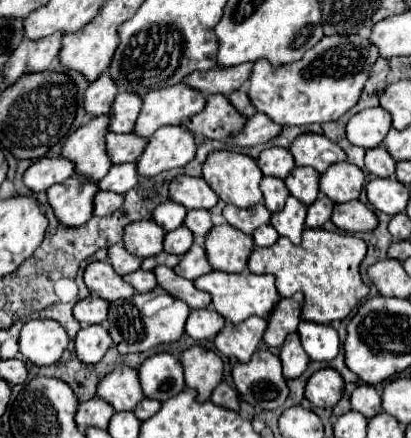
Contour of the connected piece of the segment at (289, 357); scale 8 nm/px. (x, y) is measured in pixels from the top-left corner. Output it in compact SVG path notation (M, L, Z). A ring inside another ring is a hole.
M290 333L280 347L280 361L282 361L282 373L286 379L296 379L306 371L308 365L308 355L300 345L298 333Z

